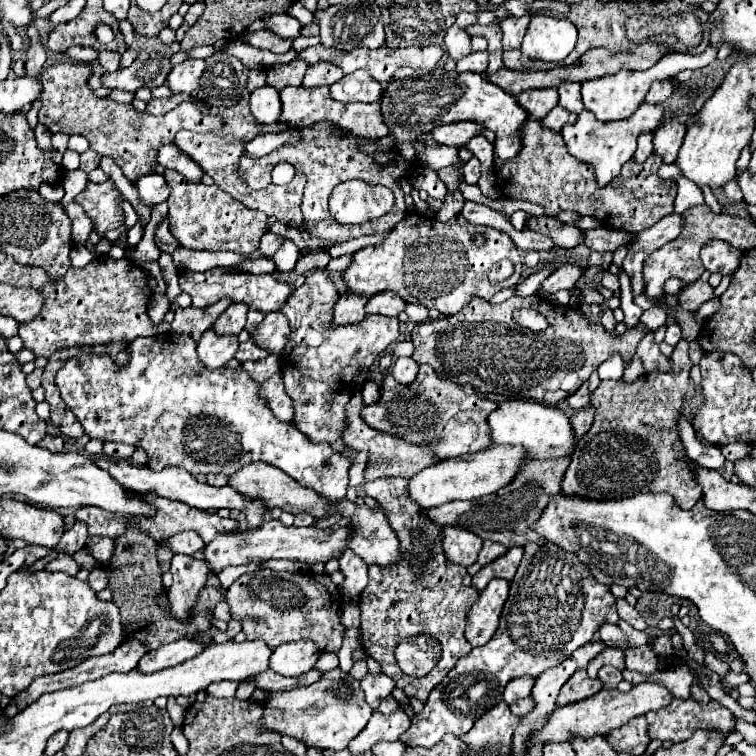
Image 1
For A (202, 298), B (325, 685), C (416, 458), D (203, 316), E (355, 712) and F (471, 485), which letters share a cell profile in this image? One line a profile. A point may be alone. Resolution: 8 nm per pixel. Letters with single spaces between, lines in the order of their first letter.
A
B E
C
D
F

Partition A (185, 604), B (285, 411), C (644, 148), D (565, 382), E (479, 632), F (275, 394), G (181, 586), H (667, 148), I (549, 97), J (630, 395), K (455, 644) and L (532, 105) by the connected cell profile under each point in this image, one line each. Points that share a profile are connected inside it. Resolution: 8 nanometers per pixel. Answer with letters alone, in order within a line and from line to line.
A G
B F
C
D
E
H
I L
J
K

